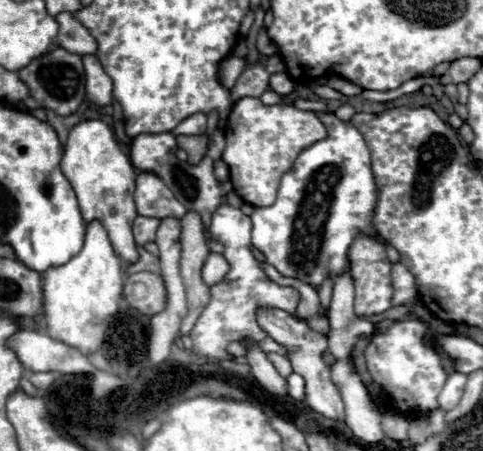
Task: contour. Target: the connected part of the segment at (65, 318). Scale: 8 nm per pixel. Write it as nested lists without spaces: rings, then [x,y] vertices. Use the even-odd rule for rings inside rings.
[[[98,221],[88,223],[82,251],[66,265],[46,271],[42,279],[46,333],[60,343],[80,349],[84,355],[98,353],[104,343],[104,333],[118,313],[124,289],[124,265],[114,253],[106,229]]]

